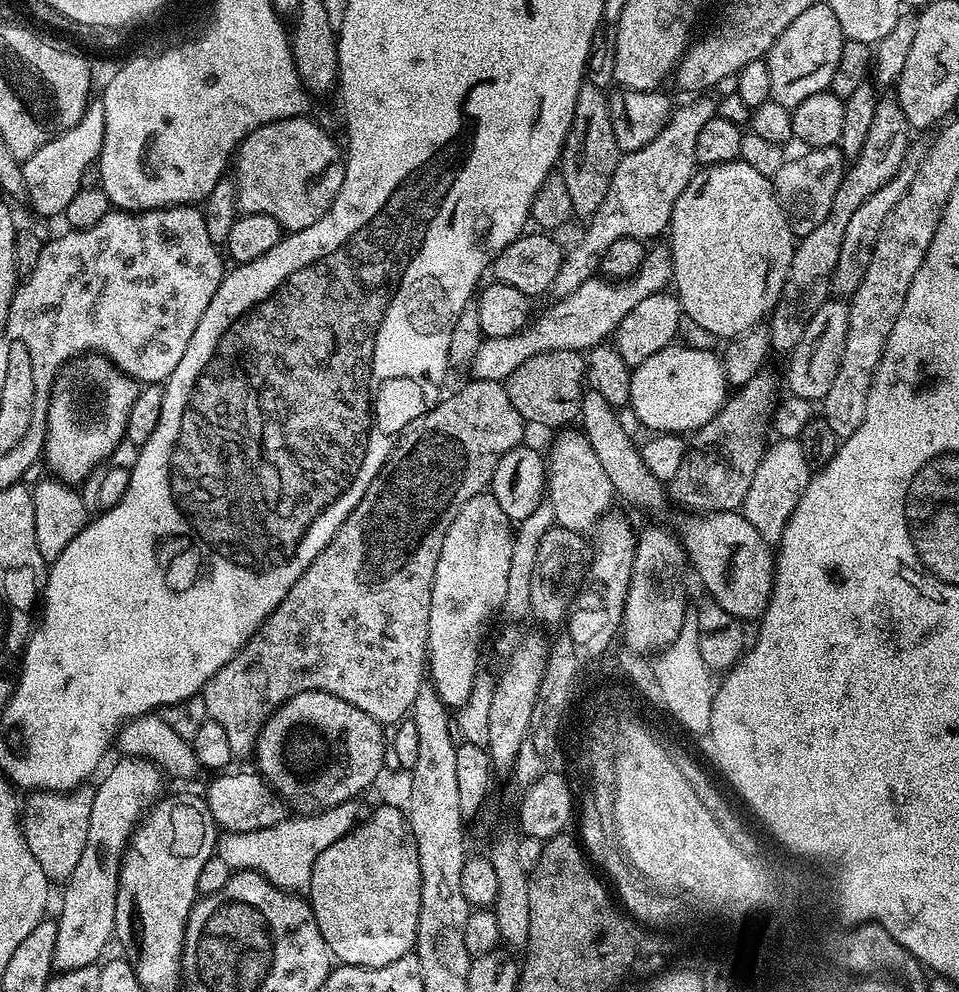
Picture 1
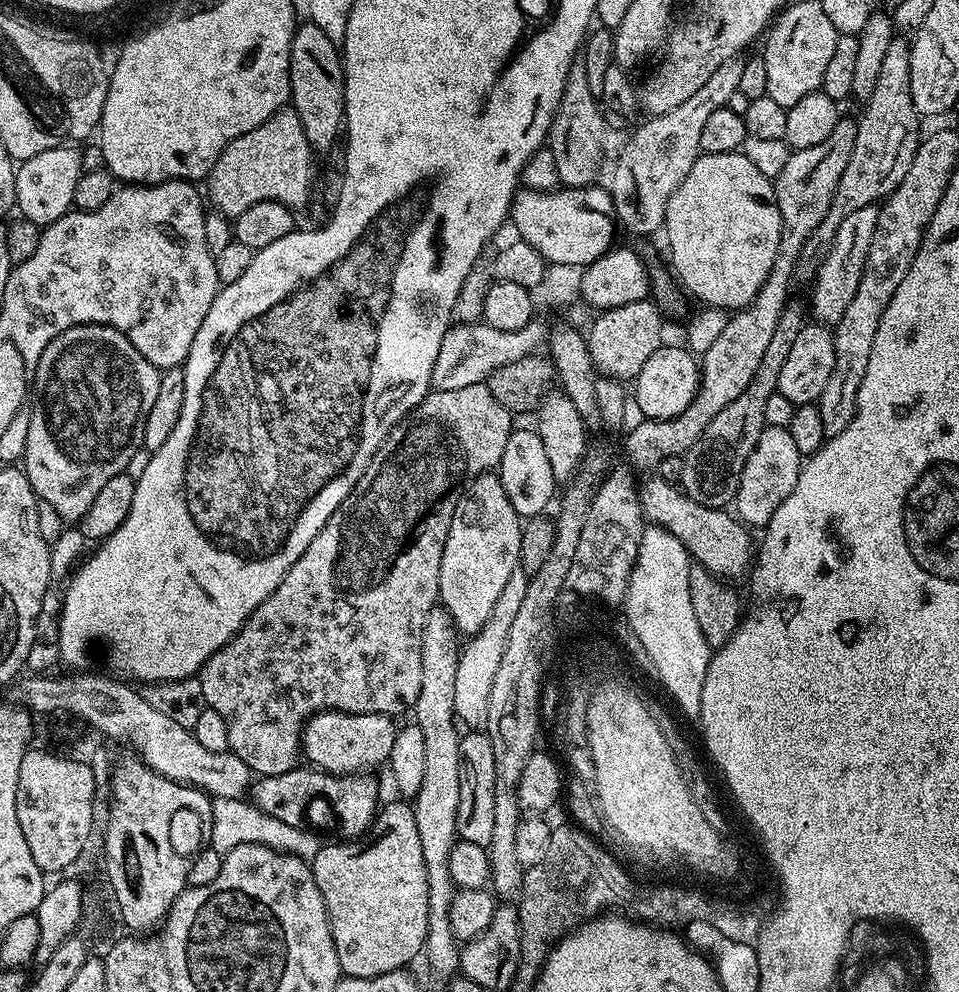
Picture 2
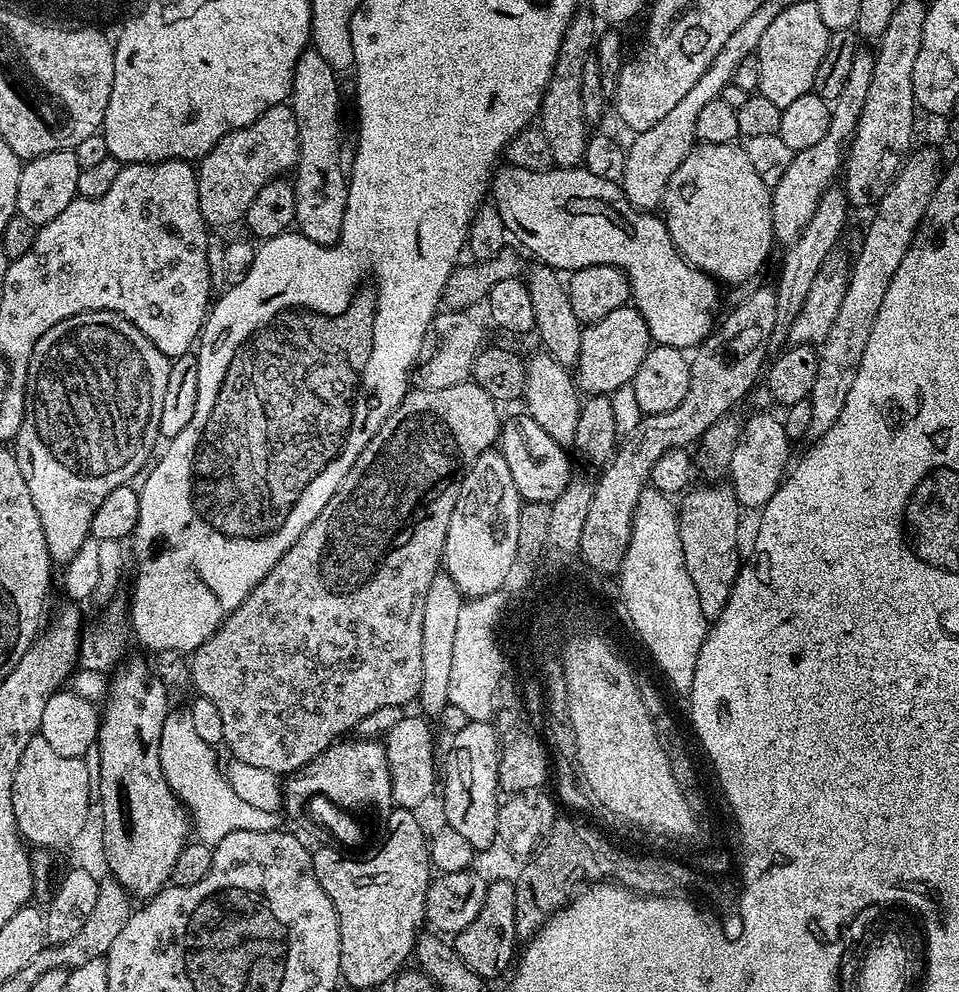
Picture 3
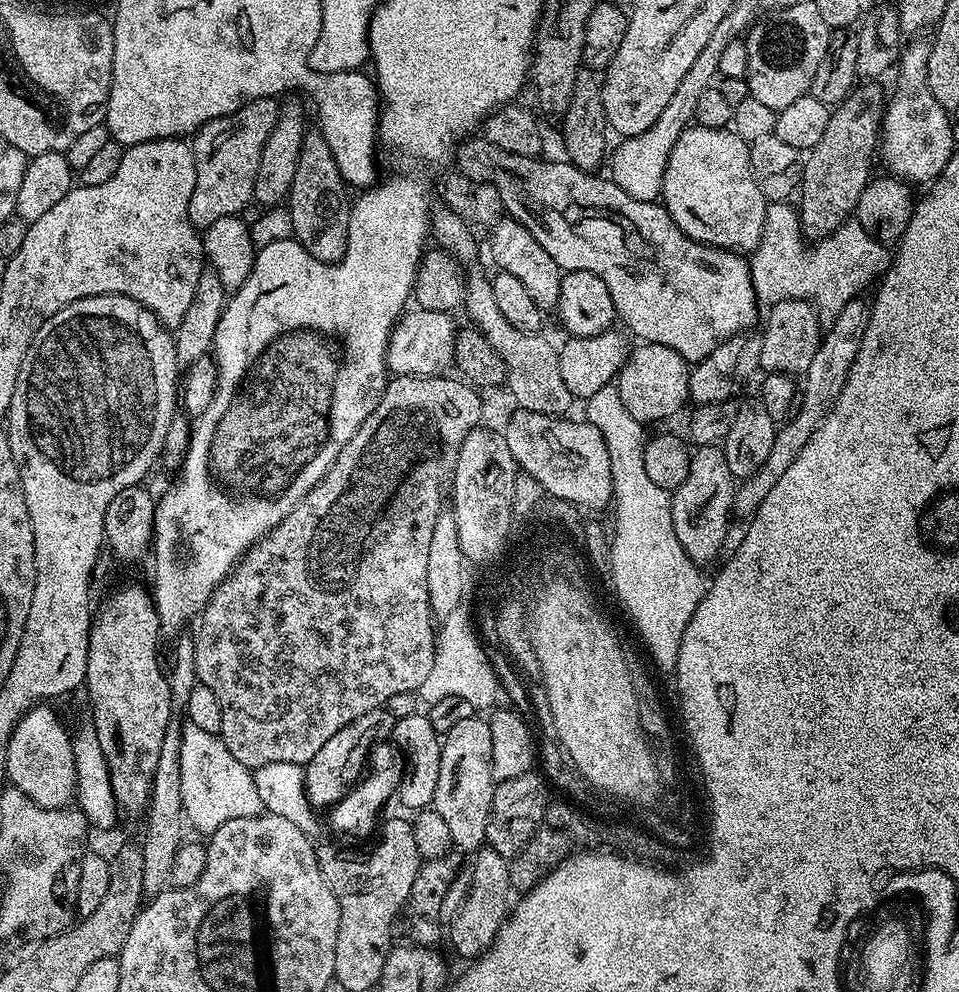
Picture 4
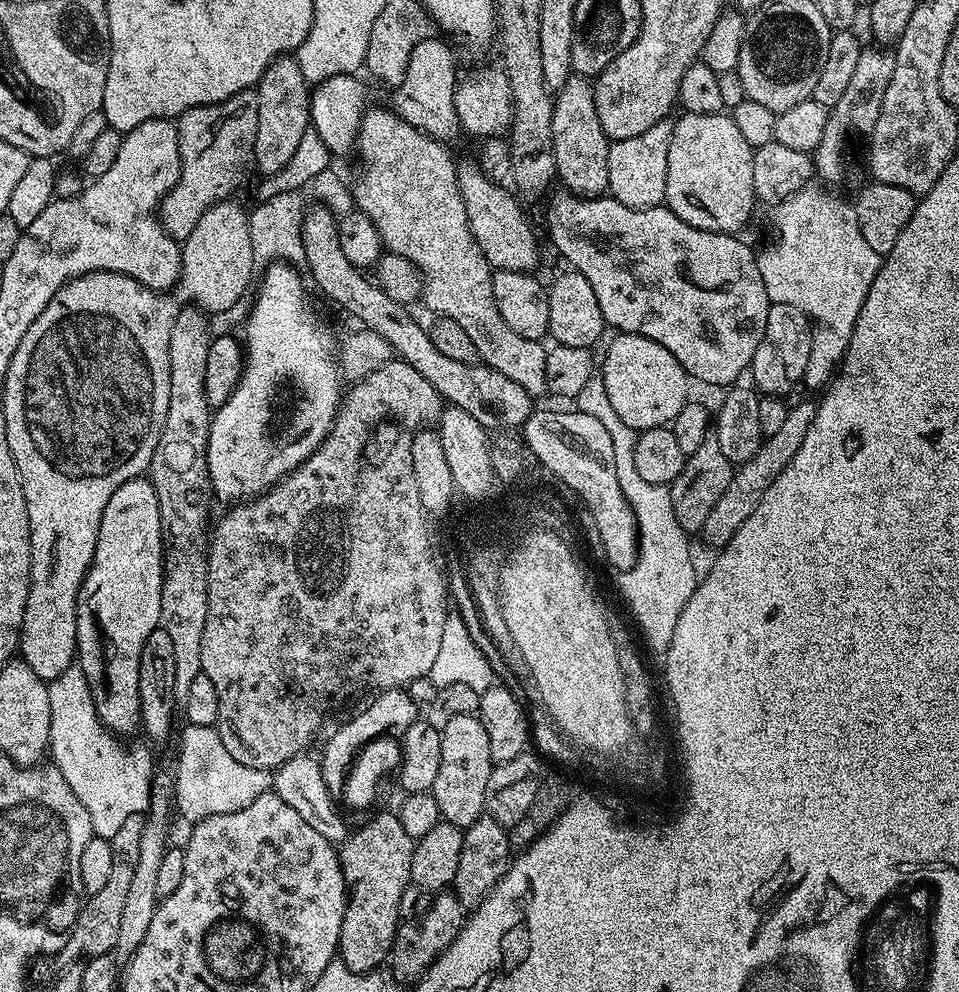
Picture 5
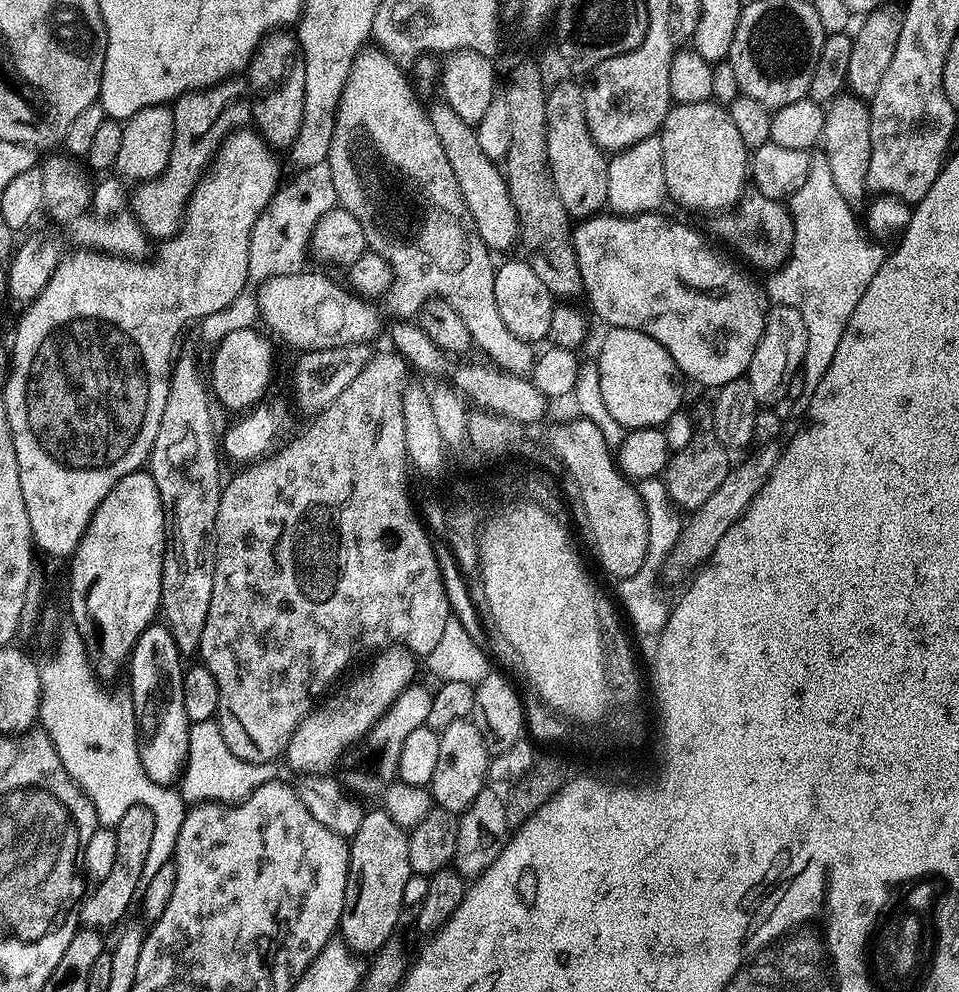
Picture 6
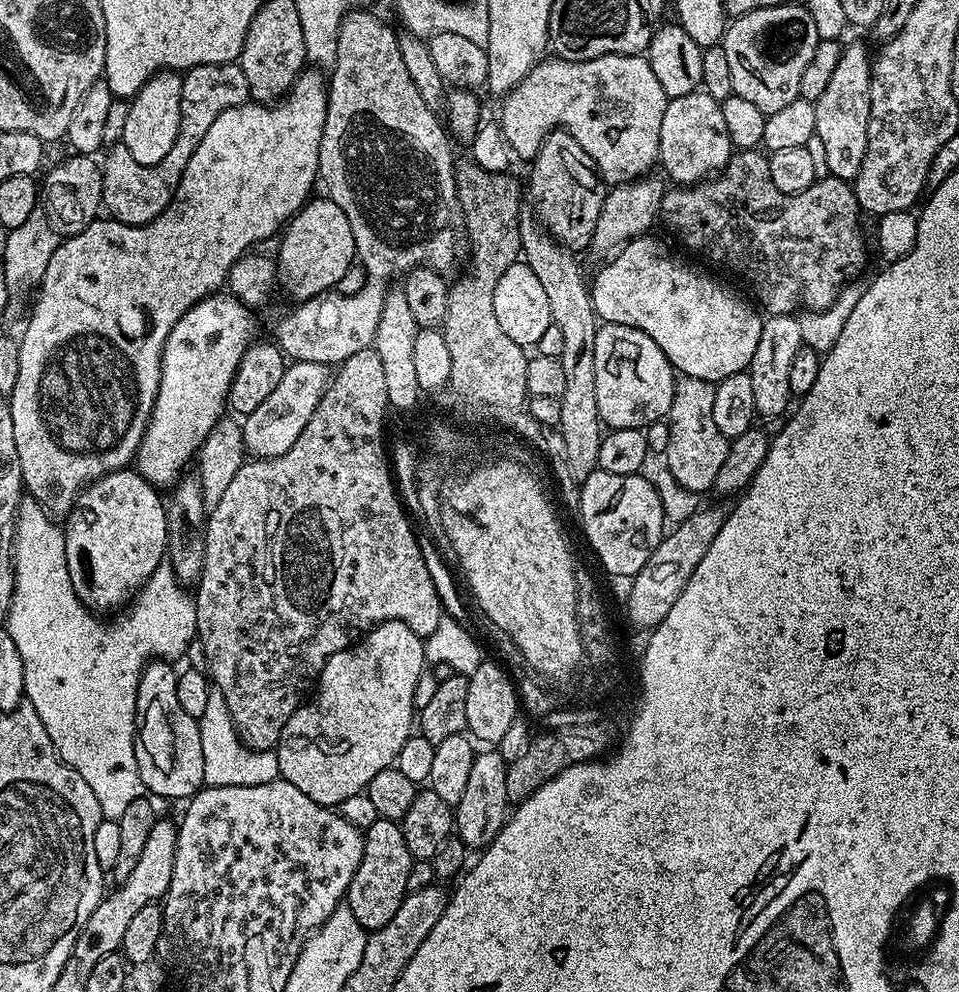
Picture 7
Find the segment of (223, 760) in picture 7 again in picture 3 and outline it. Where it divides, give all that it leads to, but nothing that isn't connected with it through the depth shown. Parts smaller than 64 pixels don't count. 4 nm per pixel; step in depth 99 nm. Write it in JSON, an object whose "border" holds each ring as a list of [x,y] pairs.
{"border":[[[173,707],[162,722],[162,738],[160,739],[160,761],[162,774],[171,786],[172,793],[180,797],[181,803],[190,813],[194,825],[194,836],[199,843],[216,845],[226,838],[226,834],[234,834],[234,830],[274,830],[280,828],[281,813],[270,810],[258,810],[250,806],[245,799],[238,798],[234,788],[225,776],[222,764],[216,761],[217,749],[211,744],[202,742],[194,731],[194,722],[190,722],[188,708]]]}

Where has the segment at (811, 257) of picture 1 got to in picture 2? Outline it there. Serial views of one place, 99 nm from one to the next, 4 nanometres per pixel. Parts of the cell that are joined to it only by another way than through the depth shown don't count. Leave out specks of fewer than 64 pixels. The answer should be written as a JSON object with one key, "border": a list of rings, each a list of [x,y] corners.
{"border":[[[892,39],[874,90],[863,105],[864,113],[856,120],[856,137],[850,162],[846,162],[846,170],[842,170],[842,178],[838,178],[838,190],[834,190],[826,218],[818,222],[818,230],[814,230],[812,237],[804,244],[805,257],[810,258],[816,251],[819,253],[827,249],[838,234],[838,226],[842,226],[846,214],[854,214],[854,210],[862,210],[862,206],[879,205],[887,200],[888,195],[902,182],[902,178],[906,178],[906,170],[910,170],[910,162],[914,162],[914,154],[922,139],[922,117],[910,94],[911,54],[912,49],[907,39]]]}

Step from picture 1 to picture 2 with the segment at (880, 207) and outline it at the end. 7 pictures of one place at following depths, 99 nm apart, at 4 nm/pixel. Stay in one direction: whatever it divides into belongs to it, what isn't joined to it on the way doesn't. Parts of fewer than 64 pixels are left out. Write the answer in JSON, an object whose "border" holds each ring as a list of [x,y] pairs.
{"border":[[[871,204],[870,206],[862,206],[862,210],[854,210],[854,214],[846,214],[846,219],[842,221],[842,226],[838,226],[838,234],[834,239],[832,240],[832,243],[828,245],[826,251],[823,253],[824,256],[824,261],[821,262],[820,264],[820,269],[817,270],[816,272],[816,285],[813,286],[812,288],[812,308],[810,304],[810,312],[812,315],[812,312],[817,321],[819,323],[825,325],[825,326],[834,326],[835,324],[840,321],[842,318],[842,314],[846,314],[846,310],[848,307],[850,307],[850,301],[854,299],[854,293],[858,291],[858,282],[862,282],[862,270],[866,266],[866,258],[870,254],[870,242],[874,238],[874,230],[878,226],[878,214],[880,213],[879,207],[877,205]]]}

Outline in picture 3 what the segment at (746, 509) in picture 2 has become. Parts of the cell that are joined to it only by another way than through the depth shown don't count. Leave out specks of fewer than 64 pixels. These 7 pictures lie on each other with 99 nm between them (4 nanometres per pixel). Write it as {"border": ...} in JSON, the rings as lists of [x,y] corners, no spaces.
{"border":[[[756,410],[751,414],[753,416],[748,421],[745,419],[741,423],[740,437],[734,446],[733,457],[730,458],[728,476],[741,506],[745,509],[760,510],[763,509],[764,503],[776,493],[789,471],[790,441],[784,429],[784,421],[779,415],[771,416],[773,413],[768,410]]]}

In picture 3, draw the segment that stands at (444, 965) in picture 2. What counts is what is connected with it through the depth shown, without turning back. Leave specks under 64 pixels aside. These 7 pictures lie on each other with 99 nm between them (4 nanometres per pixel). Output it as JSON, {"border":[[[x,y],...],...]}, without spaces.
{"border":[[[443,570],[437,572],[434,582],[430,582],[430,590],[426,590],[426,606],[422,609],[422,686],[418,705],[420,704],[421,713],[432,718],[439,717],[443,708],[449,704],[456,623],[465,599],[464,593],[458,590],[454,578],[450,578],[450,574]]]}

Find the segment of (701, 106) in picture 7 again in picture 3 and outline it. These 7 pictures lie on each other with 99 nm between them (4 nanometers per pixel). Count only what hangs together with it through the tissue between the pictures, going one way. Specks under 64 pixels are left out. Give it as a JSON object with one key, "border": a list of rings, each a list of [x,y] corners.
{"border":[[[736,142],[731,144],[702,144],[697,143],[691,152],[686,154],[686,158],[678,170],[674,170],[674,174],[670,178],[670,182],[666,186],[662,197],[662,219],[668,225],[668,233],[674,242],[674,246],[680,252],[688,263],[694,265],[702,272],[707,272],[713,280],[728,284],[740,284],[743,280],[748,280],[767,260],[768,255],[774,249],[774,237],[772,235],[772,193],[769,185],[762,182],[762,178],[758,178],[754,166],[750,163],[750,158],[746,158],[746,150]]]}

